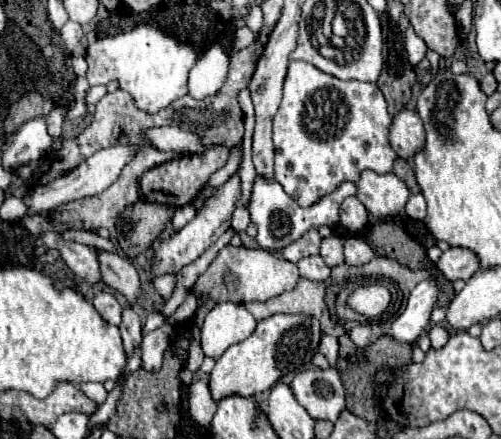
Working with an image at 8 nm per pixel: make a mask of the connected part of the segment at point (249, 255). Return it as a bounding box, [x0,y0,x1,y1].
[193,245,301,327]

